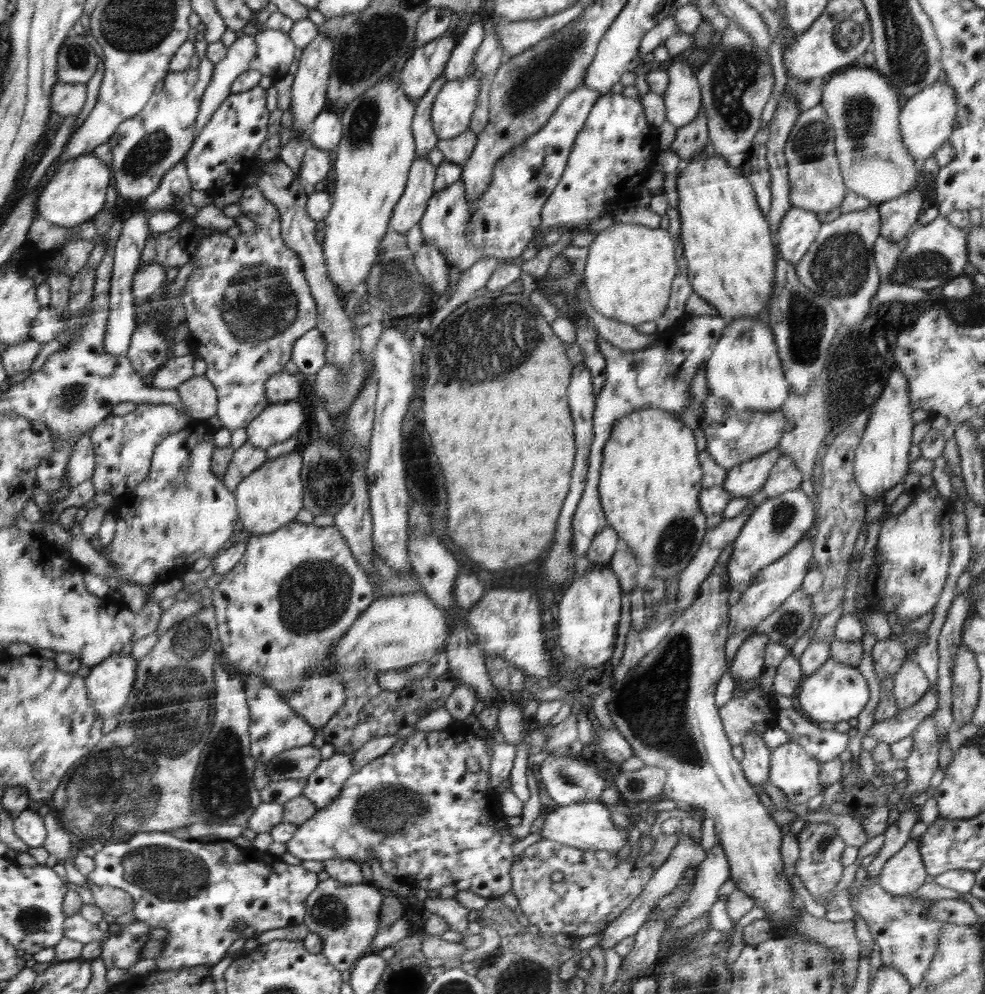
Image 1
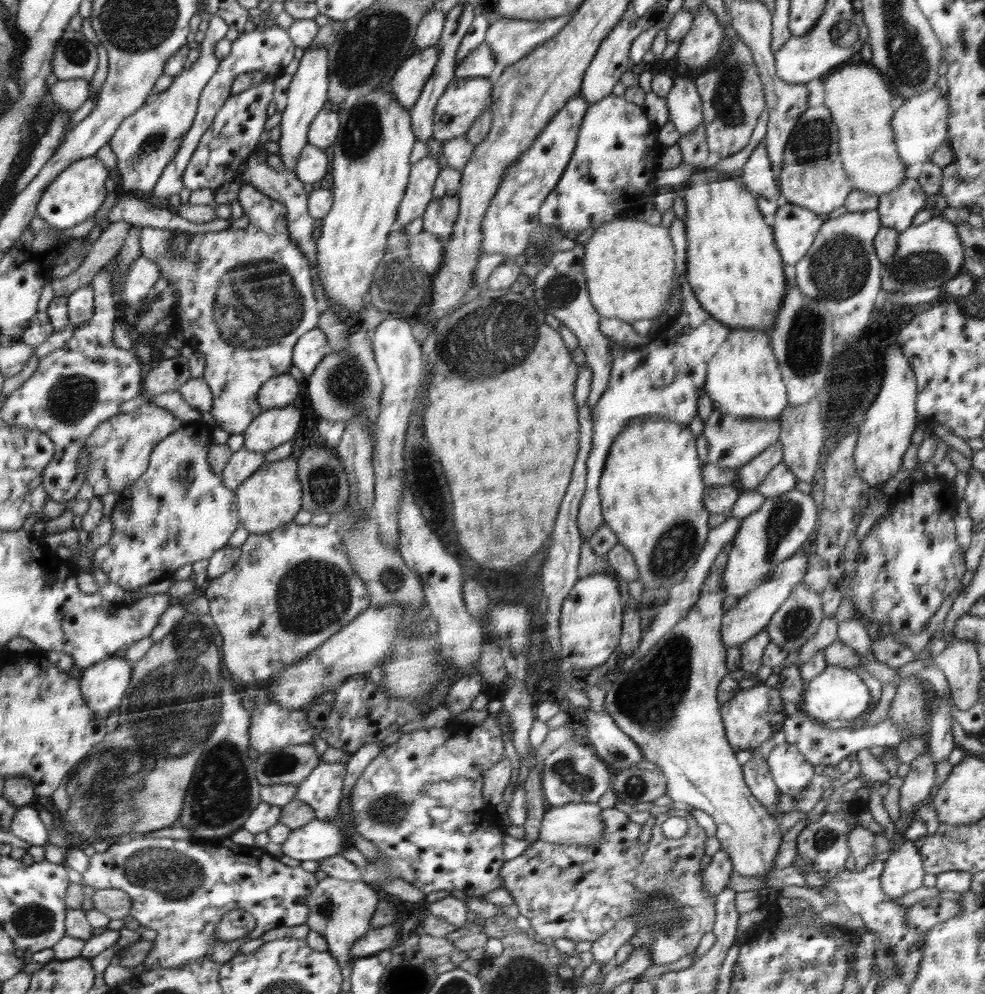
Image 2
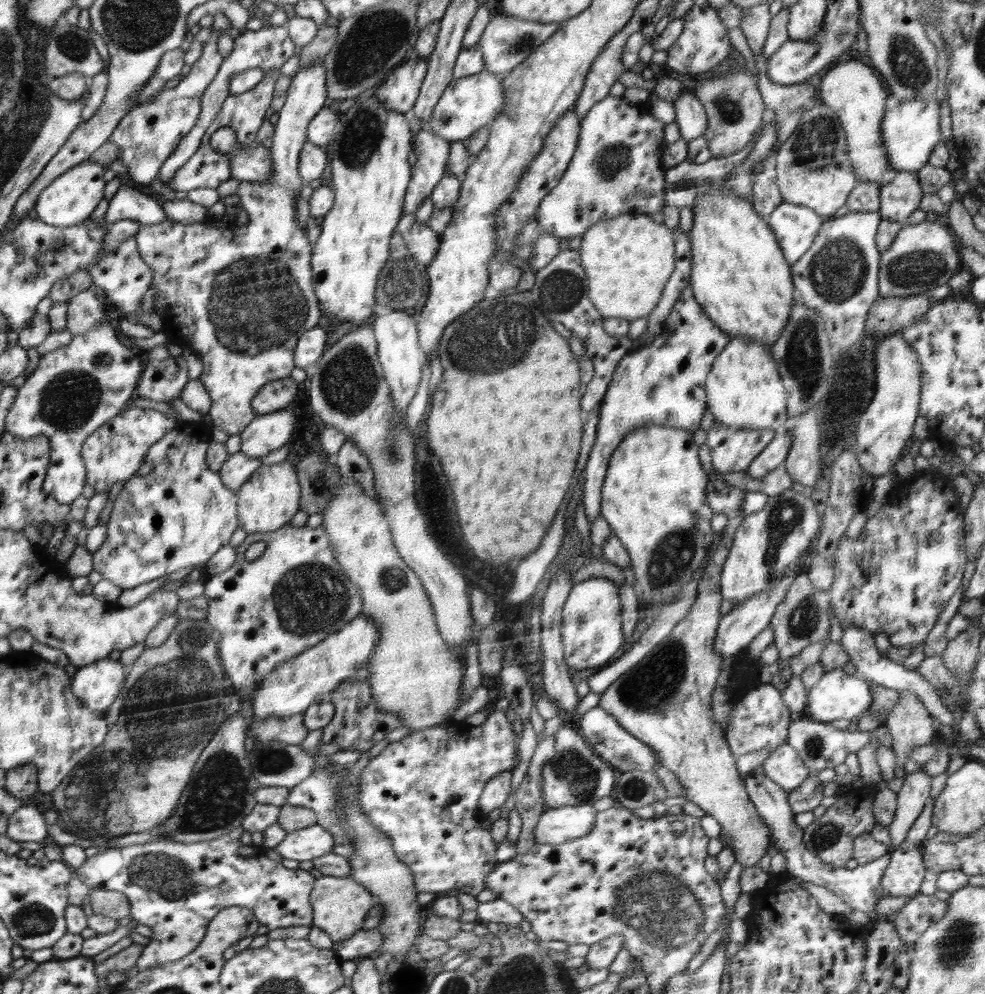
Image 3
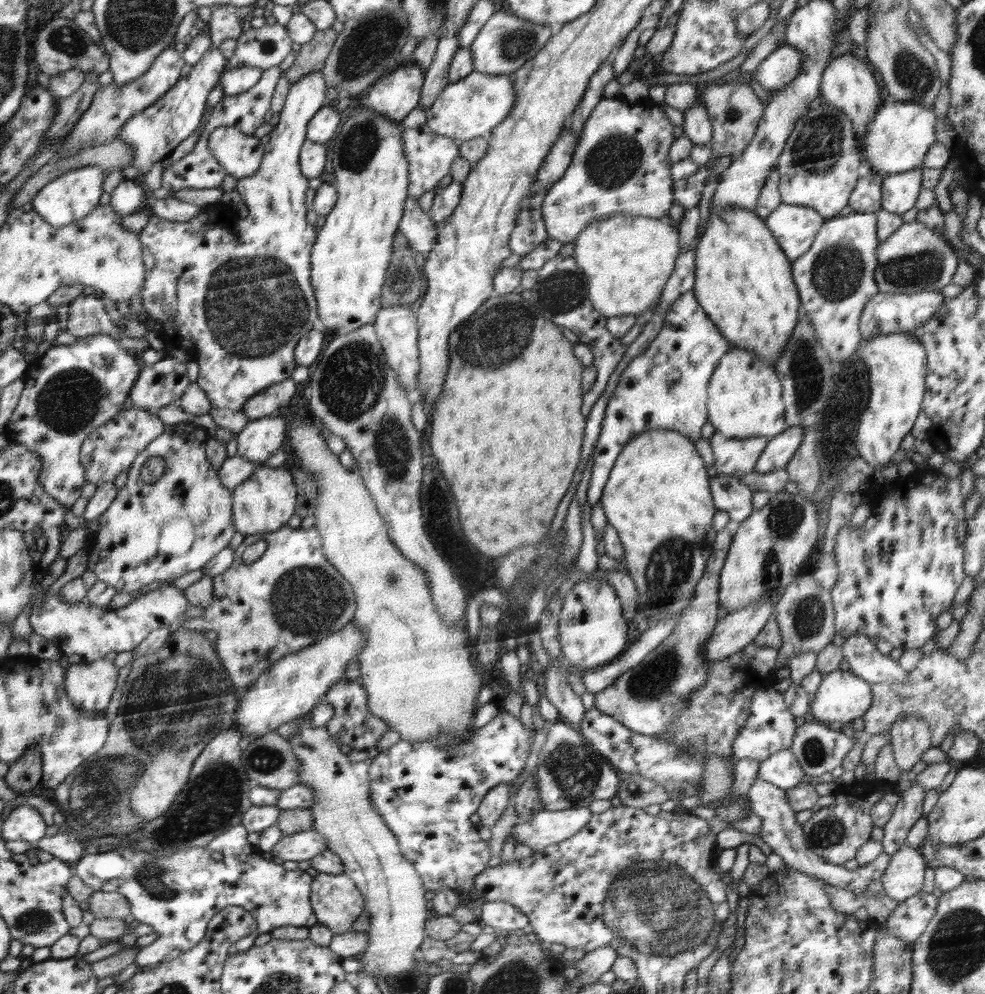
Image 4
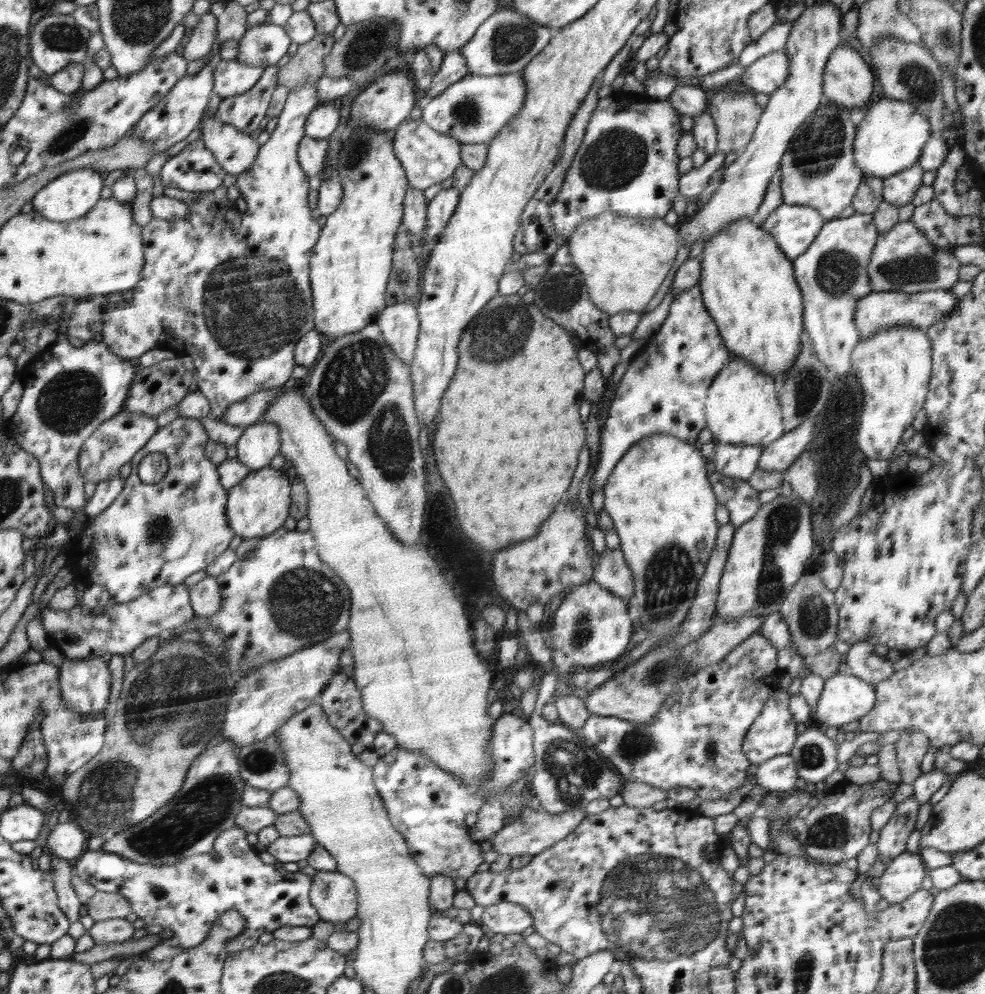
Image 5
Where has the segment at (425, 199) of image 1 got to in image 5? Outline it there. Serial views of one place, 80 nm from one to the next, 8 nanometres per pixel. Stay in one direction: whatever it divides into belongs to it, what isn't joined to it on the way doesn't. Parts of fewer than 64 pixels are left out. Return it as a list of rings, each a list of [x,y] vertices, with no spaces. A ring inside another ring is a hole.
[[[422,118],[400,124],[392,132],[392,137],[394,138],[395,153],[403,163],[403,169],[407,172],[412,189],[423,192],[432,185],[442,183],[446,179],[452,178],[463,164],[462,142],[437,132],[436,129],[428,126],[427,122],[422,121]]]

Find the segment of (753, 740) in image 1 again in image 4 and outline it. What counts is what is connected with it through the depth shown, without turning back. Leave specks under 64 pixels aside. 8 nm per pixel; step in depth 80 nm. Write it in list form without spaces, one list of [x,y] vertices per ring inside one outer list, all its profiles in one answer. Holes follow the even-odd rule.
[[[756,777],[754,783],[750,786],[746,797],[751,802],[751,810],[756,816],[762,819],[761,836],[772,849],[772,853],[778,854],[782,858],[783,863],[787,864],[790,869],[798,871],[804,875],[812,877],[812,879],[822,879],[826,883],[835,886],[835,888],[849,888],[856,896],[868,897],[871,893],[868,886],[874,881],[878,881],[890,862],[891,854],[882,853],[876,860],[859,866],[857,870],[851,872],[846,870],[843,865],[835,865],[826,862],[820,858],[812,849],[808,848],[805,836],[801,827],[795,819],[792,807],[788,804],[788,799],[784,789],[774,786],[772,783],[763,781],[762,778]]]

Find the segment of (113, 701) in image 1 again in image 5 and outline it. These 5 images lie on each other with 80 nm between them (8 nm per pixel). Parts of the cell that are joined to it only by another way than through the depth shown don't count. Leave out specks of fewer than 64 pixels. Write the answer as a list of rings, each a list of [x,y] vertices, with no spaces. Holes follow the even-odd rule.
[[[102,657],[80,661],[64,658],[60,667],[60,688],[67,707],[79,714],[94,714],[106,708],[112,673]]]

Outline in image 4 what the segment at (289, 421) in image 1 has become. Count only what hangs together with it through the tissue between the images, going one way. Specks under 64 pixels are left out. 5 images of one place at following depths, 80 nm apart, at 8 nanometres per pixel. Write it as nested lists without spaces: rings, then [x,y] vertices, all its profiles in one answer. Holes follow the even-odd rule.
[[[264,416],[258,420],[249,422],[238,435],[237,455],[252,461],[258,466],[264,466],[264,461],[268,460],[278,449],[286,445],[288,438],[288,424],[280,416]]]

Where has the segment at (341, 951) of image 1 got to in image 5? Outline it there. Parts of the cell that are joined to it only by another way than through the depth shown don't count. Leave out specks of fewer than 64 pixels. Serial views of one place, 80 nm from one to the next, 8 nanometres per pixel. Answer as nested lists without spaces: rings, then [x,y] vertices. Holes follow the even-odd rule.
[[[318,871],[311,879],[310,899],[320,920],[327,920],[337,929],[342,929],[344,924],[356,917],[356,910],[359,910],[358,890],[351,877],[337,871]]]

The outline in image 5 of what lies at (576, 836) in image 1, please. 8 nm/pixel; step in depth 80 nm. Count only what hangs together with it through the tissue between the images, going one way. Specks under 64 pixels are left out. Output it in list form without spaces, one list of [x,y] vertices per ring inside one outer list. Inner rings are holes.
[[[540,809],[526,810],[523,812],[523,819],[518,819],[514,823],[504,826],[492,836],[492,849],[496,850],[499,856],[510,855],[512,859],[523,854],[534,856],[562,840],[584,820],[586,815],[587,812],[584,809],[571,810],[555,815]]]

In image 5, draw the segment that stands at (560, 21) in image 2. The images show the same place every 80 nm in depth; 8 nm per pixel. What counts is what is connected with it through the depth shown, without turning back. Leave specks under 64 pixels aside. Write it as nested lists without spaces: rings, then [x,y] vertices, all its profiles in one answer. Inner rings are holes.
[[[512,8],[502,9],[482,23],[474,38],[460,48],[460,51],[472,74],[494,76],[518,72],[547,47],[552,40],[552,31],[550,27],[540,26],[529,16],[521,15]]]

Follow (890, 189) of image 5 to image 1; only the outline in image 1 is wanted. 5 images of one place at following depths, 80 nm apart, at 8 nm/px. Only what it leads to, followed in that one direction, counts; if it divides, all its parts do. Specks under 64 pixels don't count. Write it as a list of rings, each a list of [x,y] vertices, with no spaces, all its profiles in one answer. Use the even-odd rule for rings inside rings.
[[[918,186],[906,194],[880,203],[880,234],[896,245],[902,245],[909,231],[918,225],[922,204],[924,198]]]

